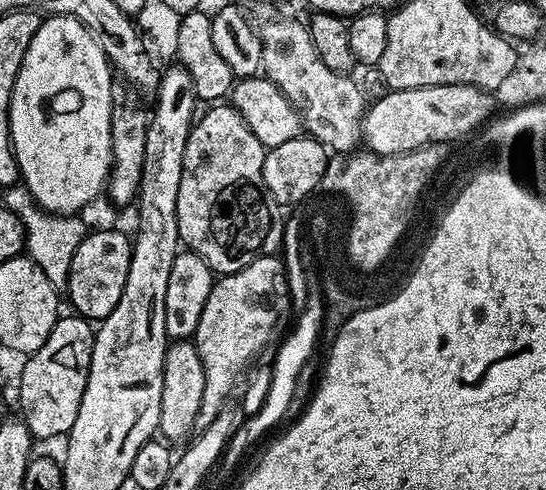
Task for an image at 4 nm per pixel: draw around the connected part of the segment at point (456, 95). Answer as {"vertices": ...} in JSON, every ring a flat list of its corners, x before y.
{"vertices":[[453,84,428,86,412,90,383,91,378,101,371,103,362,117,362,139,378,156,397,158,405,152,414,152,426,144,455,142,461,136,477,133,495,115,496,100,485,88]]}

